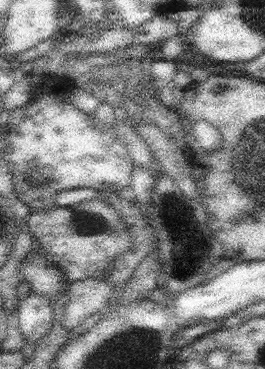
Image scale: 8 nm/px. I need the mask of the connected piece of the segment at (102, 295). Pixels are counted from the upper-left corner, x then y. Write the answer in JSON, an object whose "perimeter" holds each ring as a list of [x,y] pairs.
{"perimeter":[[[99,278],[73,282],[68,291],[70,298],[63,312],[63,325],[72,331],[94,313],[105,310],[113,289],[113,285]]]}

